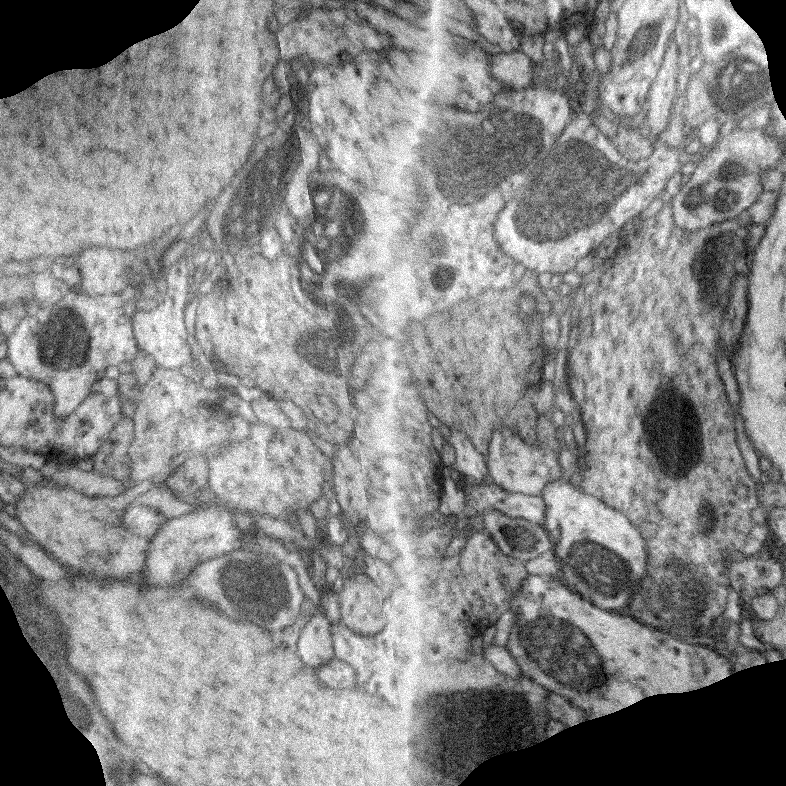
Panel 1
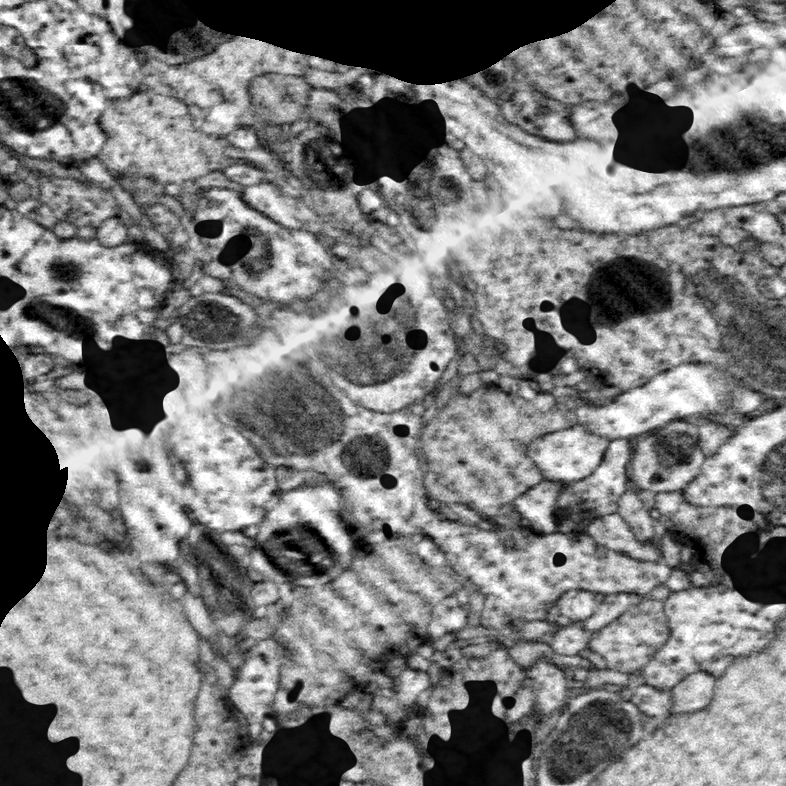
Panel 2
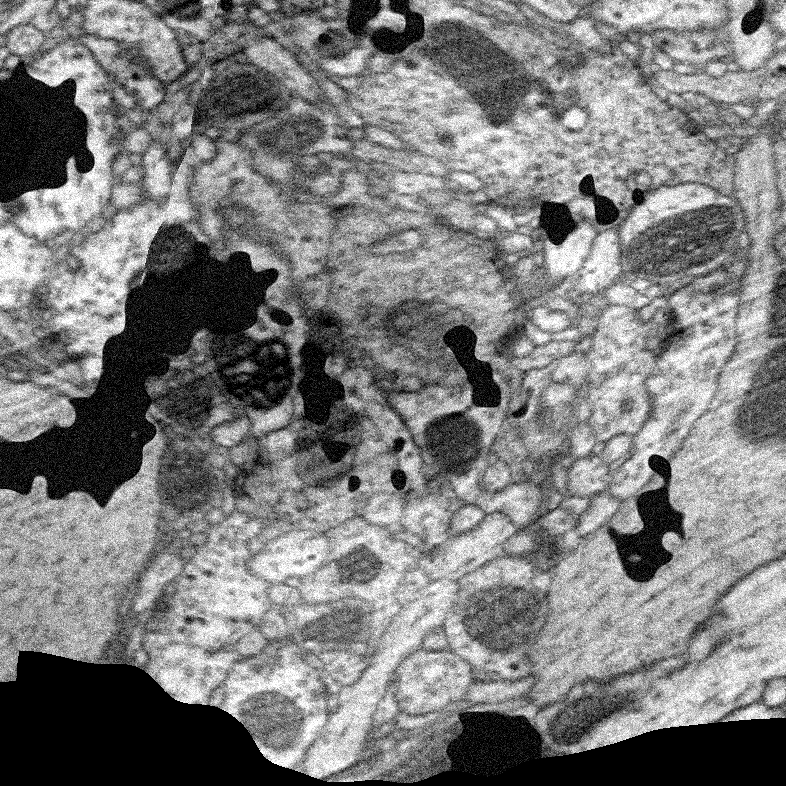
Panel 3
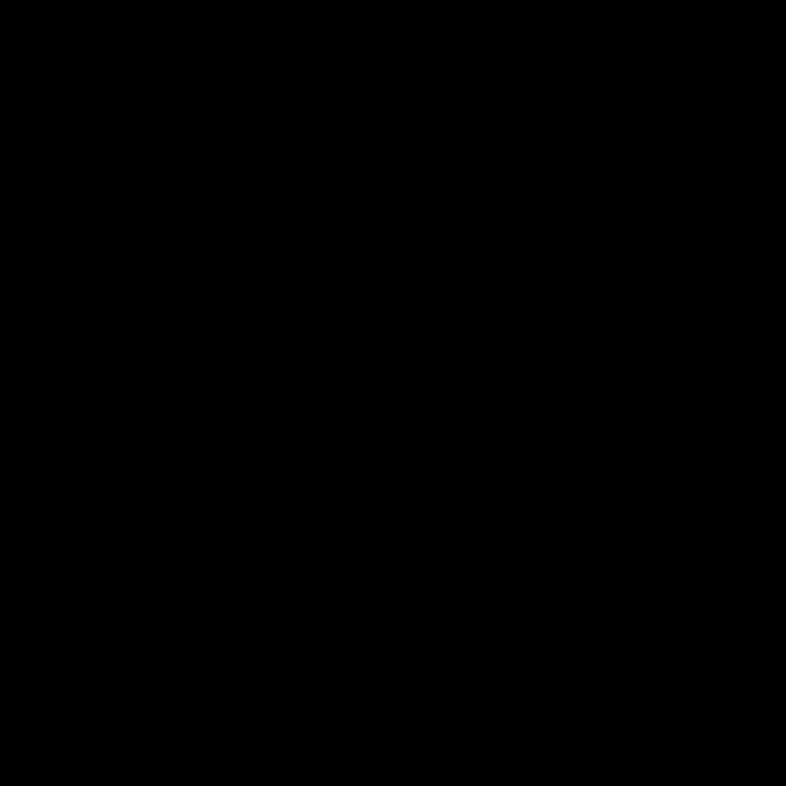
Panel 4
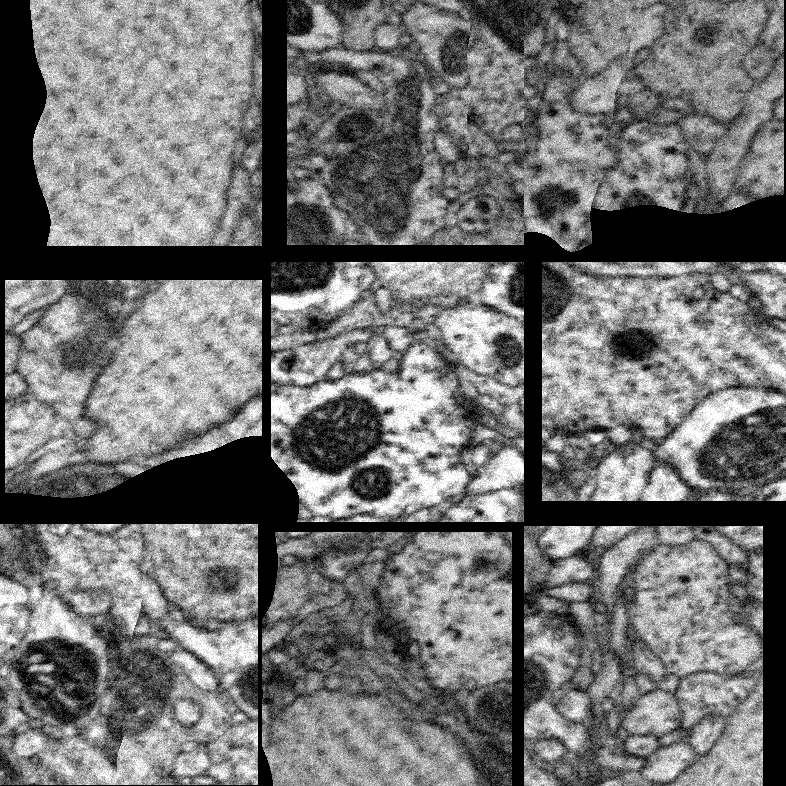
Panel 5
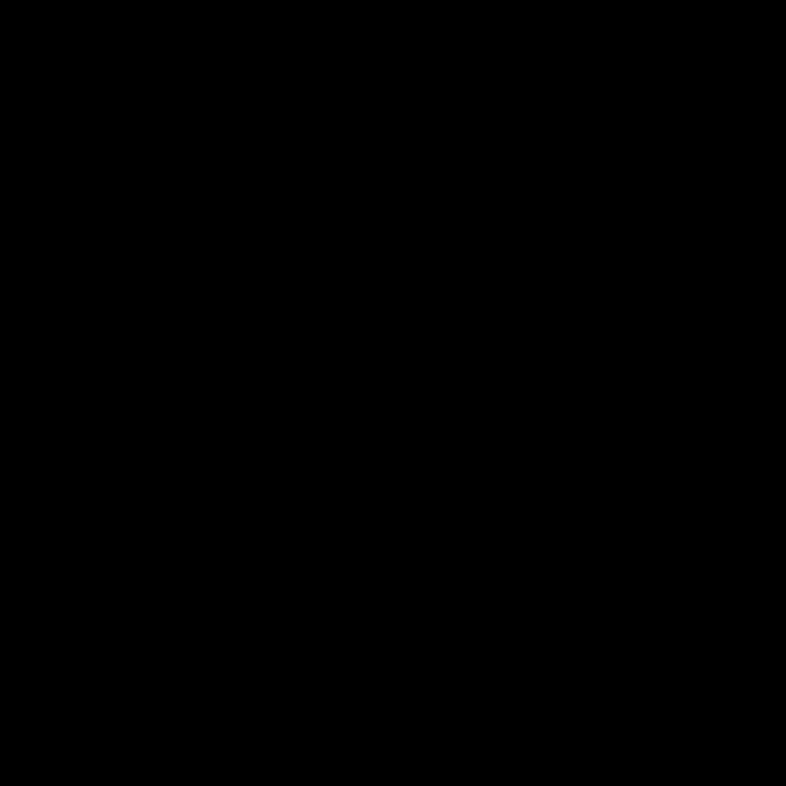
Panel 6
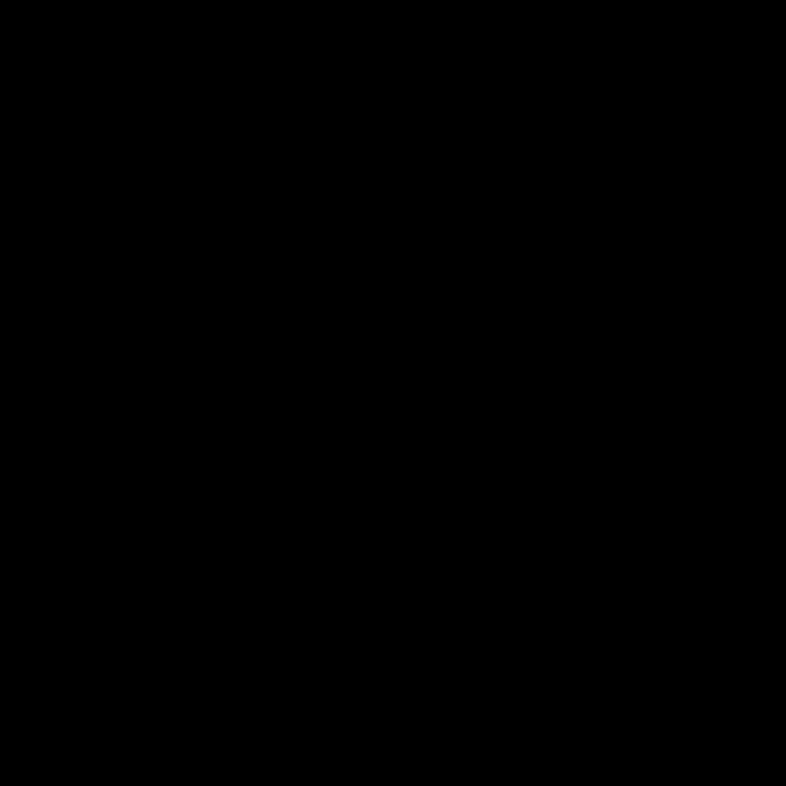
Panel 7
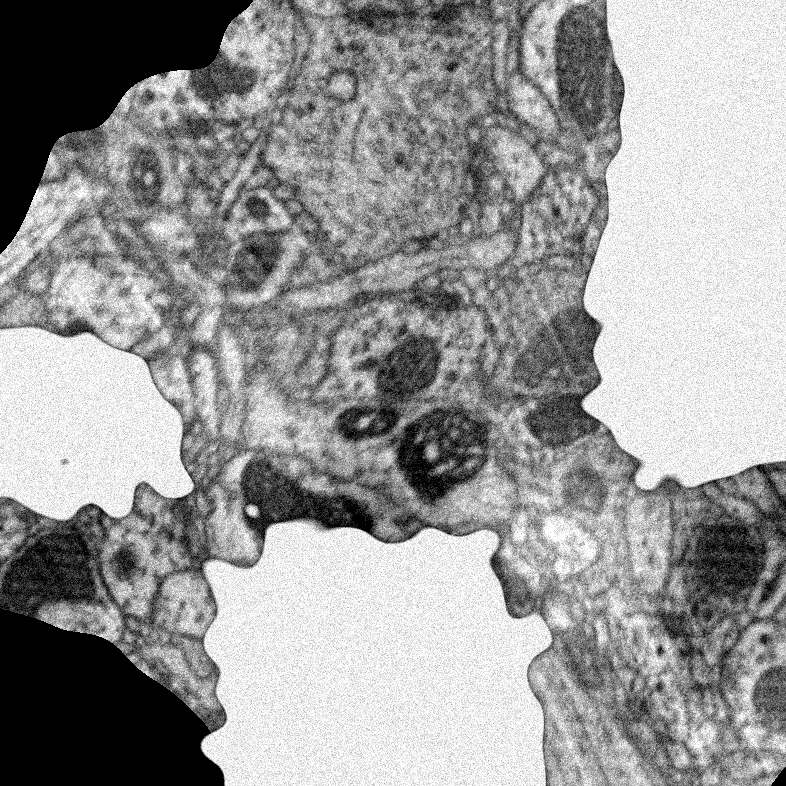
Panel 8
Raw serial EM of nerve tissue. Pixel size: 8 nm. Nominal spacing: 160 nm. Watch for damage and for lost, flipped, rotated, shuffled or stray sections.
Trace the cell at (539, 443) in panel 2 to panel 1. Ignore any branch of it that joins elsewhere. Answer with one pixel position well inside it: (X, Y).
(515, 469)

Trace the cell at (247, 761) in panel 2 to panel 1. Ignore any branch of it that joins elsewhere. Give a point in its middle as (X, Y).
(161, 332)

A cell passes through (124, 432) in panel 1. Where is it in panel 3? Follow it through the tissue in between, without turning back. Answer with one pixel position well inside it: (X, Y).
(346, 668)

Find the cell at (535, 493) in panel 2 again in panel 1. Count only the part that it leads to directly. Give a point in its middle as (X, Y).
(470, 464)

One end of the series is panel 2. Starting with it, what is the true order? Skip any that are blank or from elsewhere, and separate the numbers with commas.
2, 1, 5, 3, 8

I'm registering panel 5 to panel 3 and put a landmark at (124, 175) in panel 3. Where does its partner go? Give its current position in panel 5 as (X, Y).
(483, 454)

